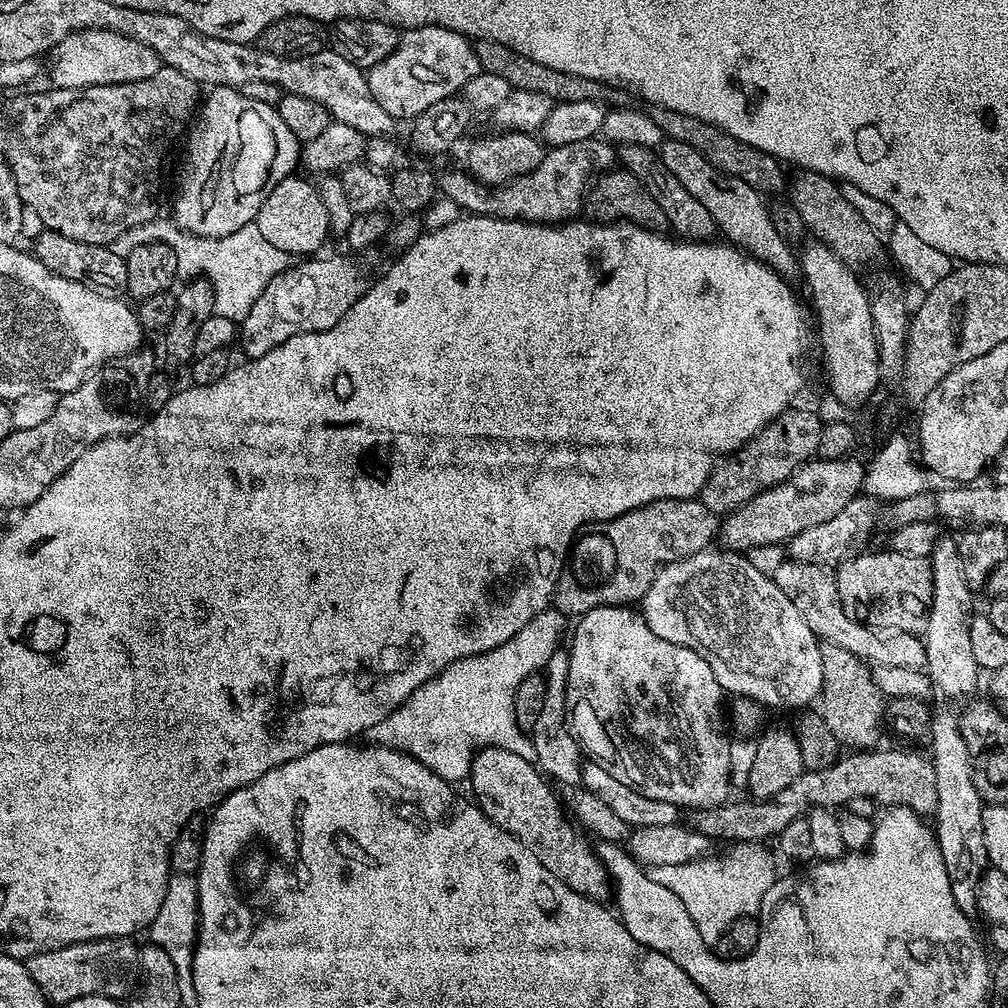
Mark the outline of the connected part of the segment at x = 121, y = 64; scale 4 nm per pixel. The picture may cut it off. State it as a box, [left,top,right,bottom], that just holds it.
[51,28,160,88]

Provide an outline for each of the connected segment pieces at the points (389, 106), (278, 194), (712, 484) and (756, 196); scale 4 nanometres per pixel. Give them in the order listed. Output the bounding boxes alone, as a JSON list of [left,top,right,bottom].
[[367,24,480,122],[255,178,330,254],[698,406,825,514],[658,139,797,278]]

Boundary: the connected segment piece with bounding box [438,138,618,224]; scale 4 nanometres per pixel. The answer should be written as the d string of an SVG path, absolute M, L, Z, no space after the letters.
M593 138L557 148L549 147L534 170L514 177L507 184L489 186L461 170L441 175L438 188L468 214L503 216L505 220L530 220L533 224L558 224L573 219L581 211L590 181L597 174L609 171L617 160L617 149L609 141Z

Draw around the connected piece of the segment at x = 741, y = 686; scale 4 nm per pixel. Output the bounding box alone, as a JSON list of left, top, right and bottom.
[642,550,824,710]

